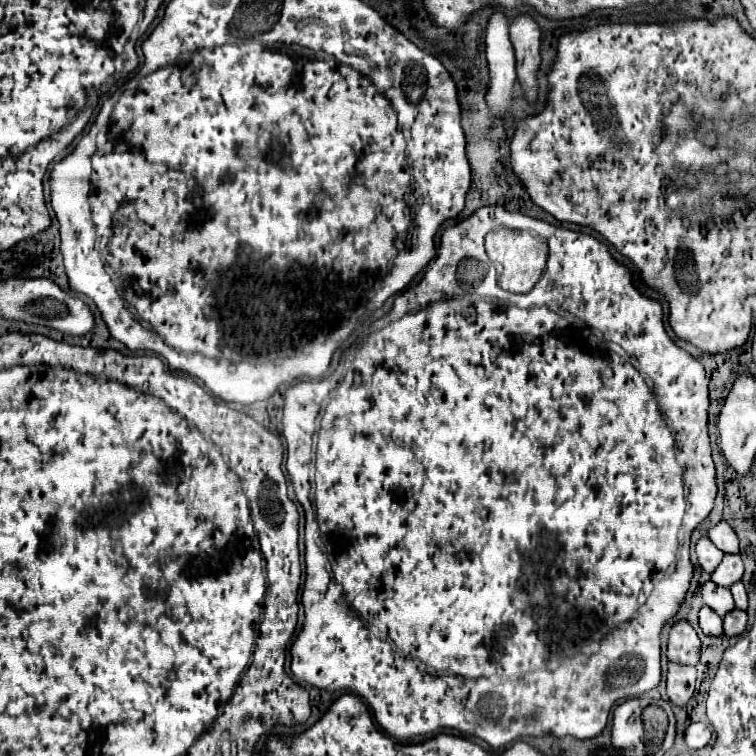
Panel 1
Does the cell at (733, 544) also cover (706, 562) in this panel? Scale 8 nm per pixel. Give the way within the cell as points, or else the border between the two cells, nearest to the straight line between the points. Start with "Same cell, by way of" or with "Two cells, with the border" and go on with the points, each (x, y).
Two cells, with the border (705, 535), (709, 536), (709, 539), (711, 539), (711, 541), (724, 553)

